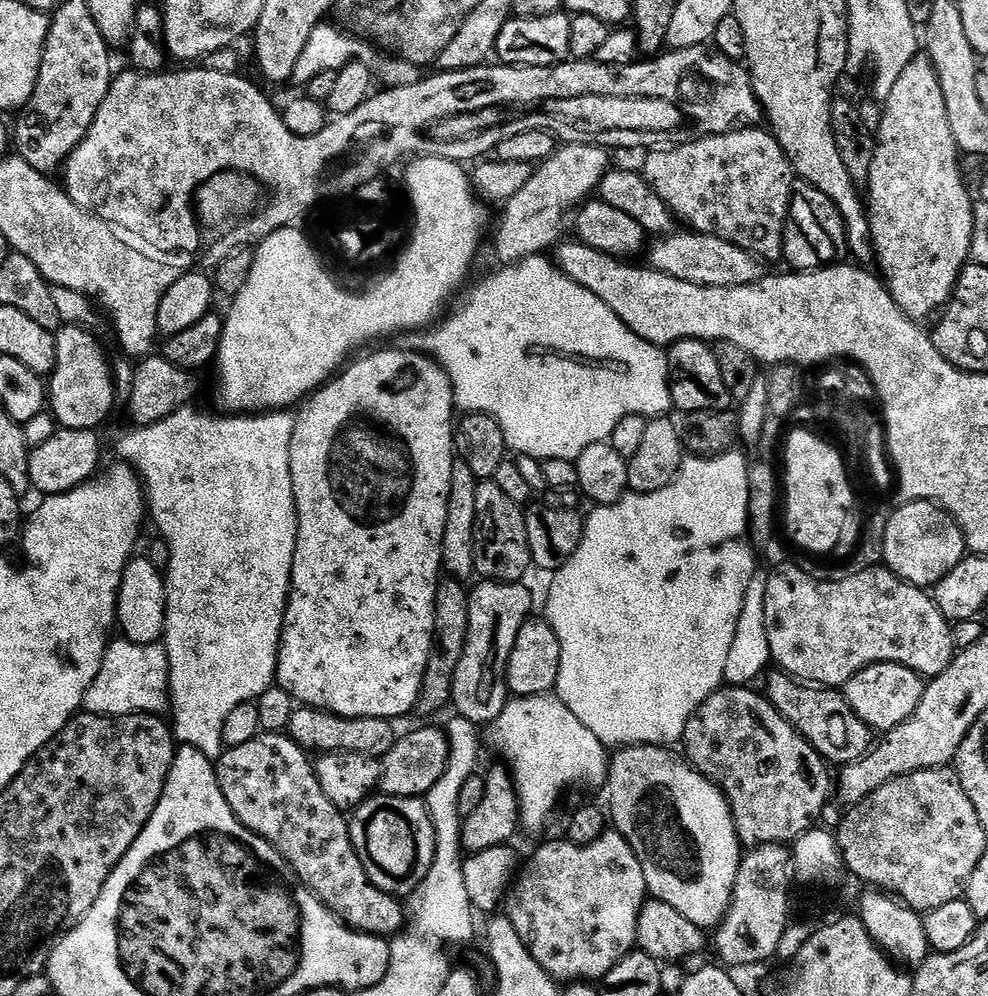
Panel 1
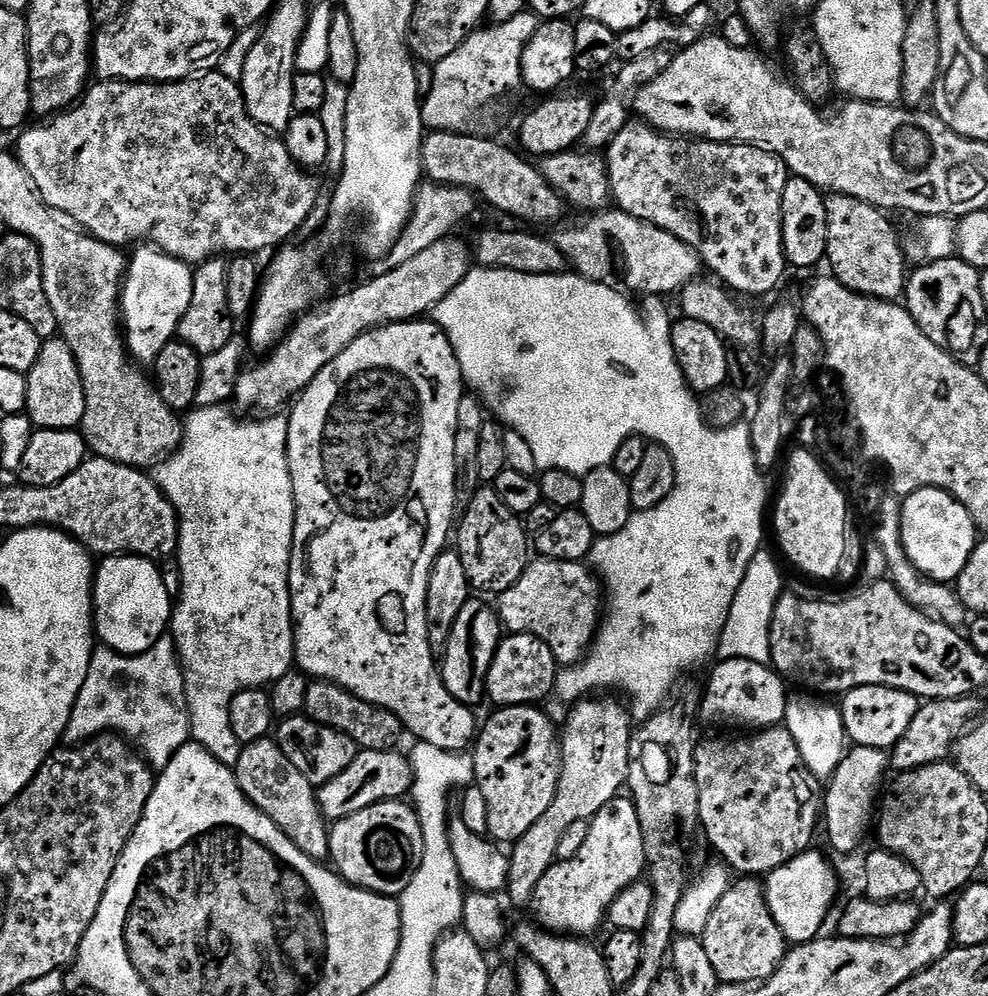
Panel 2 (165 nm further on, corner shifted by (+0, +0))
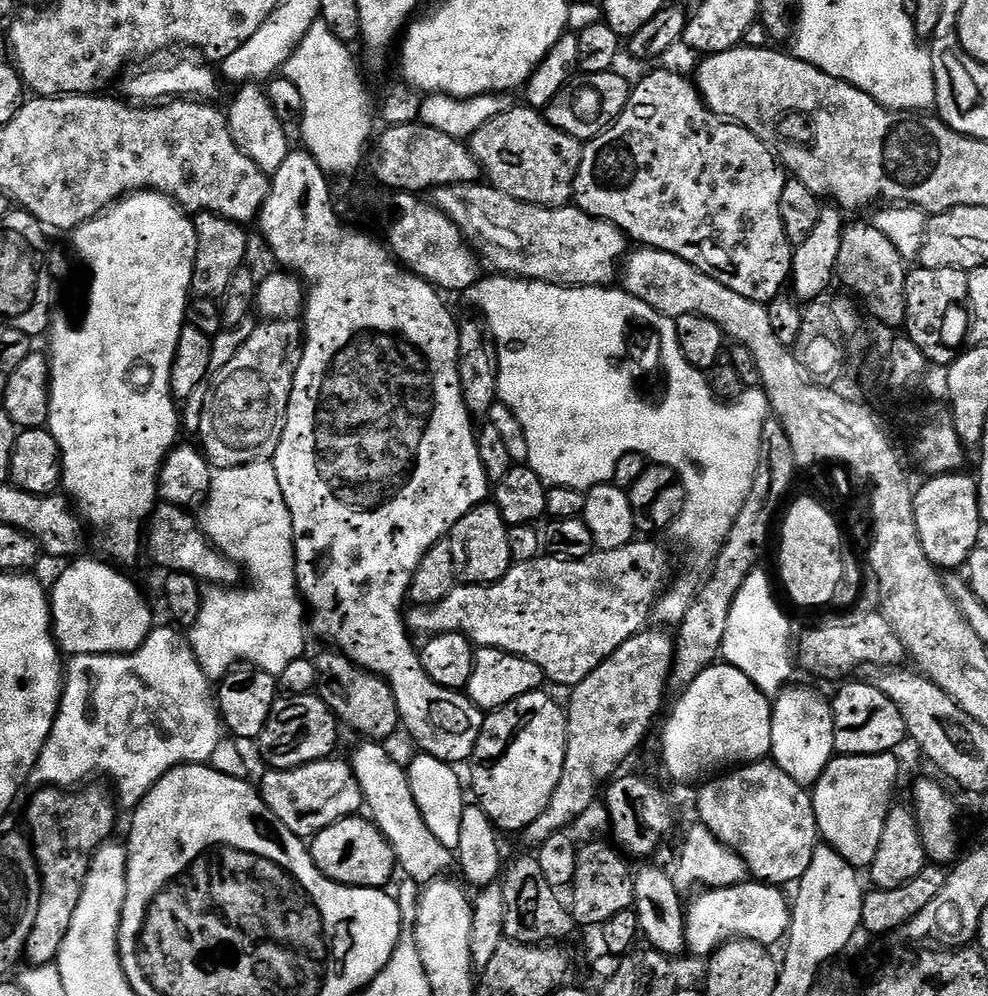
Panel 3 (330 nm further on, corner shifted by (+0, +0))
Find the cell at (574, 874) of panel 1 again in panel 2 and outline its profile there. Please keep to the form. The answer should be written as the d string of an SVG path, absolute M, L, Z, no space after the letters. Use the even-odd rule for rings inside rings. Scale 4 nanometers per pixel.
M628 798L611 800L606 802L606 806L602 806L602 810L598 810L596 816L592 817L588 825L588 837L582 850L578 850L574 858L557 860L550 866L550 870L546 870L546 874L542 874L542 882L538 882L532 895L530 911L536 915L533 916L535 923L542 928L547 928L549 932L577 938L591 937L593 935L591 932L598 931L600 923L603 925L607 921L608 911L614 898L618 898L622 890L637 883L645 872L646 850L642 842L642 826L638 822L636 805Z

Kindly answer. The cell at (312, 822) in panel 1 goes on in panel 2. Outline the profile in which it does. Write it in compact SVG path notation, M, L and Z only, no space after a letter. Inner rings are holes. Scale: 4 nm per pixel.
M265 738L243 745L234 771L238 786L244 791L246 798L254 807L262 810L262 814L266 814L266 818L270 818L270 822L274 822L274 826L278 826L278 830L282 830L282 834L286 834L286 838L290 838L290 842L294 842L294 846L302 850L302 854L321 862L329 859L330 824L325 820L316 800L317 789L308 781L306 774L296 769L290 763L290 758L282 754L275 739Z

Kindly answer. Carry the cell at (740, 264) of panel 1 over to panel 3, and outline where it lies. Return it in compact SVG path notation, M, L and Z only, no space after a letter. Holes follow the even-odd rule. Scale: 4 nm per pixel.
M484 182L455 184L453 188L438 188L434 203L460 227L461 233L477 249L485 248L496 259L495 271L521 280L541 280L547 284L563 284L573 288L600 288L613 283L618 276L618 262L625 259L630 241L618 226L594 218L578 207L543 208L510 198Z

